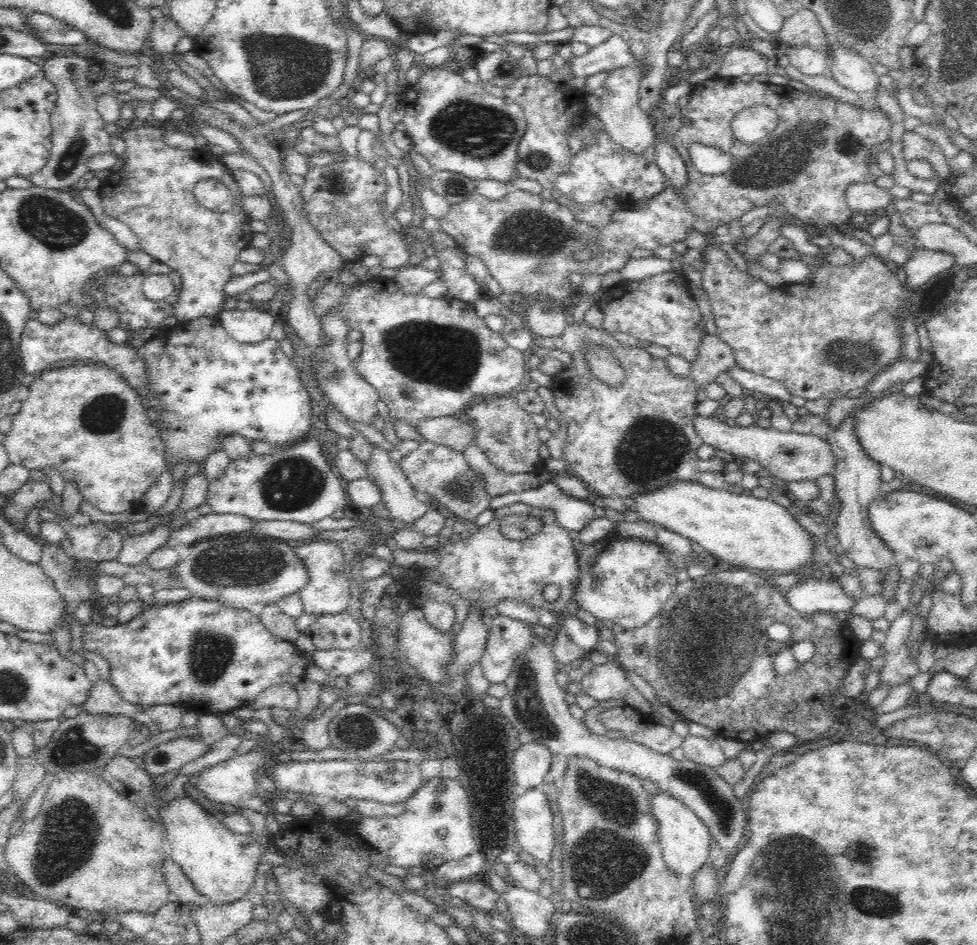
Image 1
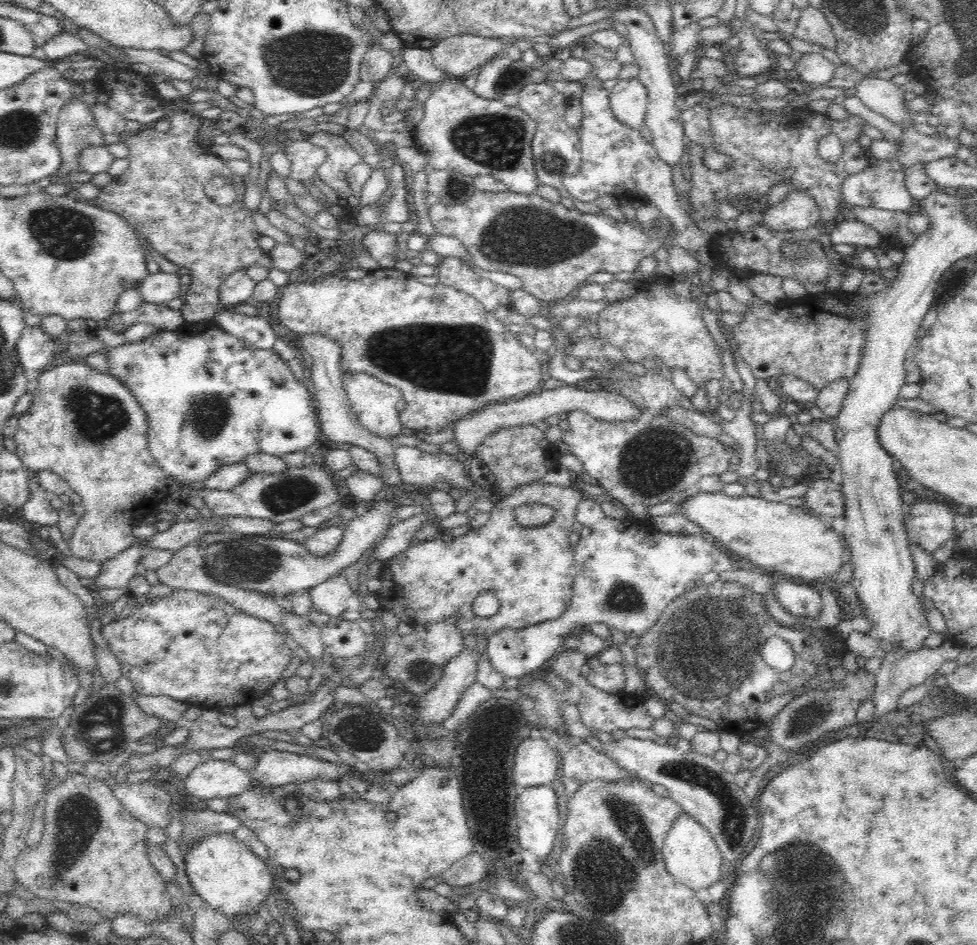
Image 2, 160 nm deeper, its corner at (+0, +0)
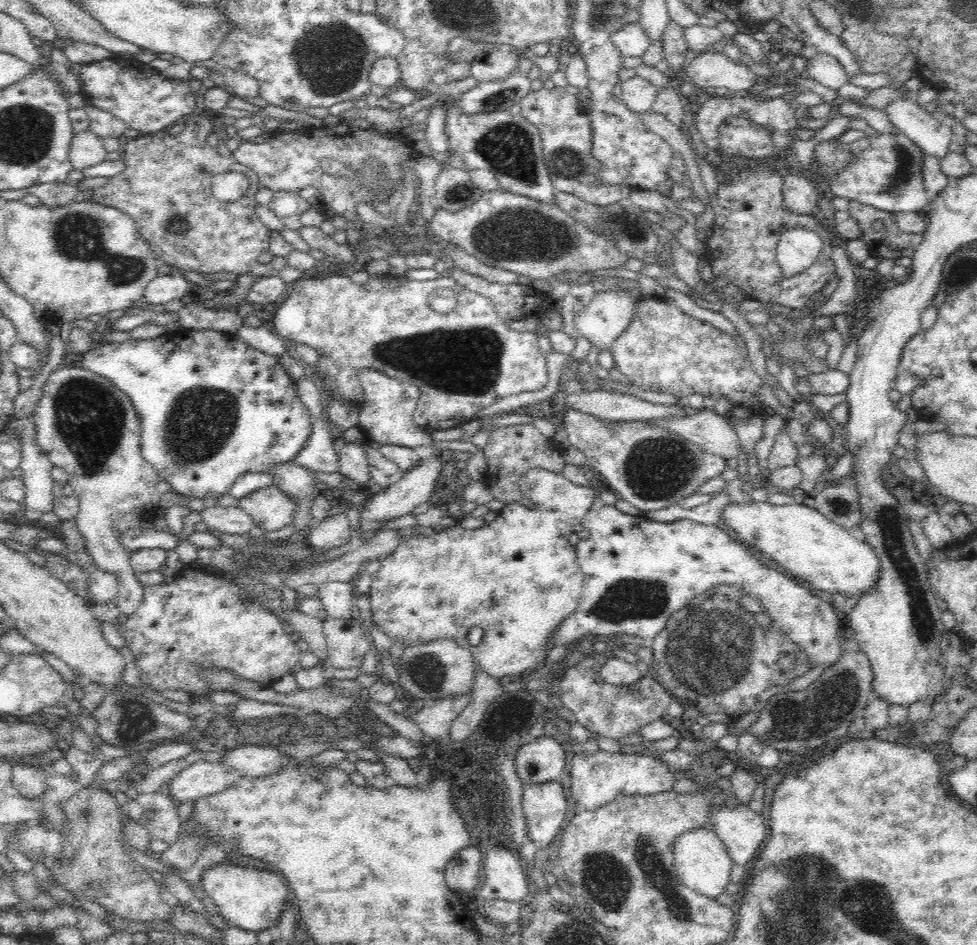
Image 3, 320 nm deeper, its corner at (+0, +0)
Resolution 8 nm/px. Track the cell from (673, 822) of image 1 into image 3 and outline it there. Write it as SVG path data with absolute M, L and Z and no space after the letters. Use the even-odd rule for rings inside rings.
M705 827L684 832L674 843L673 857L676 876L685 888L692 889L702 896L716 899L726 893L730 881L733 860L727 846L718 838L714 831Z

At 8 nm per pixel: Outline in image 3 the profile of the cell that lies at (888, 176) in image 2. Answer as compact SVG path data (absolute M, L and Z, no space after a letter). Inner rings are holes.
M894 127L894 132L881 132L877 130L874 135L867 135L868 146L857 151L850 152L850 158L844 162L844 166L829 179L829 188L834 197L857 201L862 205L876 208L888 213L912 212L927 213L926 207L930 204L928 193L924 186L923 168L926 154L906 134Z

